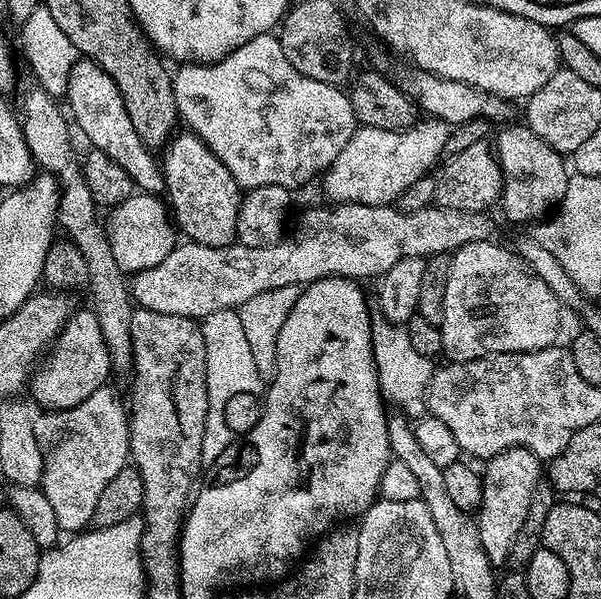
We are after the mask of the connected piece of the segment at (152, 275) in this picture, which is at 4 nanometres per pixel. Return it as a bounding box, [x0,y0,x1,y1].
[131,204,494,319]

